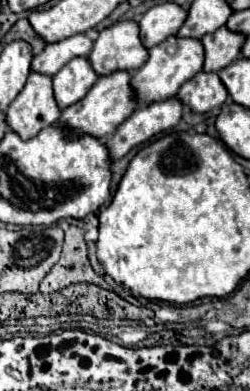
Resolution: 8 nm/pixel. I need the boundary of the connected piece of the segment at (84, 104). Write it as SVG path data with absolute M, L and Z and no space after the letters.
M114 71L110 75L102 75L96 81L96 85L86 93L84 99L64 109L58 123L68 125L76 133L88 133L98 137L100 141L106 141L106 135L112 135L118 129L118 125L122 125L122 121L126 121L126 117L130 117L130 113L138 109L138 95L130 81L132 81L130 71Z

